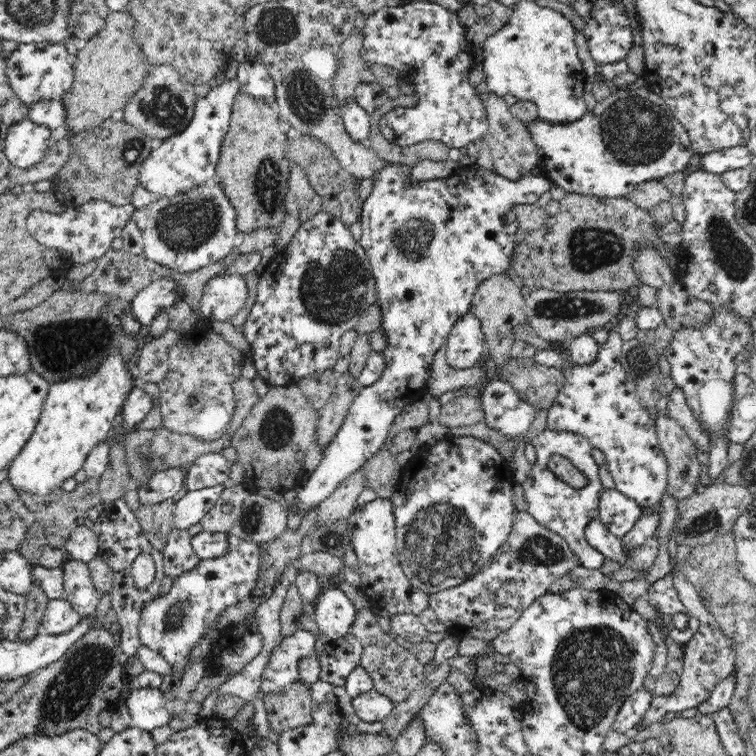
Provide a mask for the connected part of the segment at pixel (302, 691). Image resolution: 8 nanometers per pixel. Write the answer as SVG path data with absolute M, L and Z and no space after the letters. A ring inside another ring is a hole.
M302 680L279 693L268 693L264 704L270 727L278 734L313 724L311 687Z

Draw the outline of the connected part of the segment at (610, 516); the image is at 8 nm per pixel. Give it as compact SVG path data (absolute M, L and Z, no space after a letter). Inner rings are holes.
M604 488L598 504L600 520L608 531L620 538L634 528L642 515L643 506L616 489Z

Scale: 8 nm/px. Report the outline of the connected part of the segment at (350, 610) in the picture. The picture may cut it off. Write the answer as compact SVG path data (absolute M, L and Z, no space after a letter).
M323 590L314 603L315 622L329 639L340 639L350 633L357 610L342 590Z

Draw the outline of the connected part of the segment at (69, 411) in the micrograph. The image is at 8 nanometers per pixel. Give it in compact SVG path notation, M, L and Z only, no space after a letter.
M118 350L110 353L90 374L51 384L32 436L8 466L8 481L16 492L52 494L66 478L74 476L83 468L94 446L108 441L124 401L134 388L130 368Z

